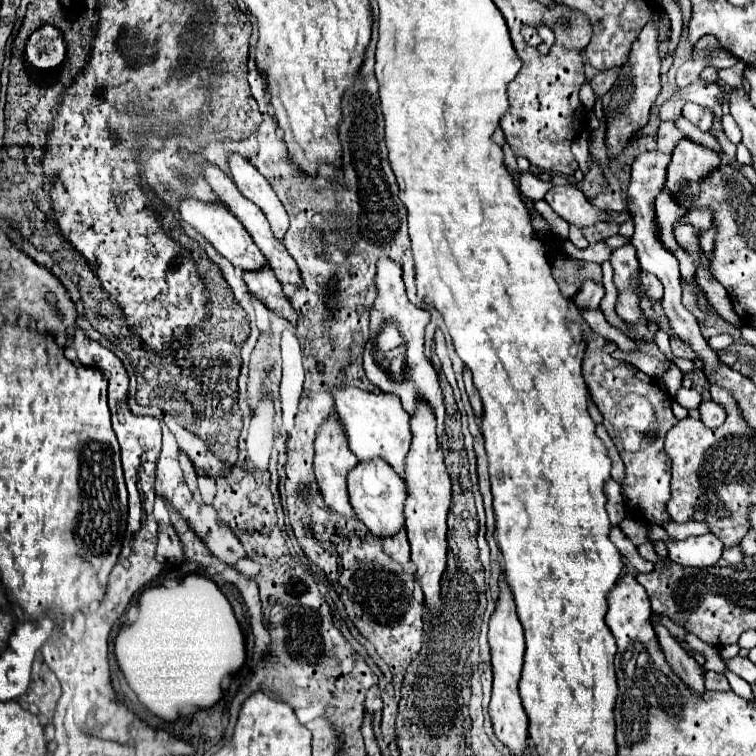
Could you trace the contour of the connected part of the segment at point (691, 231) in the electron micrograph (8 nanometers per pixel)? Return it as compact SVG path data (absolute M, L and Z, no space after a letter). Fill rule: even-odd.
M677 225L677 227L675 227L677 243L683 245L683 247L687 249L687 253L693 255L695 263L699 265L699 243L697 243L697 233L699 233L699 229L693 227L693 225Z

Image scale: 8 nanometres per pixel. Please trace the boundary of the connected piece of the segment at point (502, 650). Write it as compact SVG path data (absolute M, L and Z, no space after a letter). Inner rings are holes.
M505 573L499 575L499 599L497 607L489 621L489 647L491 647L491 663L493 663L493 697L489 703L489 713L493 719L493 729L499 741L503 741L515 755L527 755L527 715L521 705L519 697L519 677L523 669L523 653L525 653L525 639L523 639L523 625L519 623L513 593L507 587Z

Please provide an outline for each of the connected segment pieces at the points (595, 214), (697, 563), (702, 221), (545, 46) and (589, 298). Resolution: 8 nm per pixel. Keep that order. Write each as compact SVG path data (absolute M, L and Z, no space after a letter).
M573 185L569 187L553 187L547 195L545 201L551 205L551 209L563 217L567 223L577 225L577 227L589 227L599 221L607 219L605 211L599 211L595 205L587 201L587 197Z
M713 533L701 535L701 537L689 537L685 541L673 541L669 543L669 557L675 563L689 565L689 567L711 567L719 563L725 545L719 543Z
M703 207L702 209L692 209L688 211L687 215L685 215L681 220L681 223L688 224L692 222L696 222L696 224L700 224L700 229L709 229L713 223L713 215L710 209L707 207Z
M546 25L538 26L537 32L539 34L539 37L541 37L541 41L539 41L537 49L539 49L539 53L546 55L555 41L555 35L553 33L553 30Z
M585 281L585 285L581 287L581 293L573 299L575 305L579 307L589 307L589 309L597 309L601 299L605 295L603 285L597 285L595 281Z

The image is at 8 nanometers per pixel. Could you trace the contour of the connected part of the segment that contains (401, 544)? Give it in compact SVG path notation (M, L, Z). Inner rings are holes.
M401 529L399 533L395 533L393 537L385 537L383 539L383 547L403 567L407 567L407 563L411 561L409 559L409 541L407 541L407 535L405 535L405 529Z

